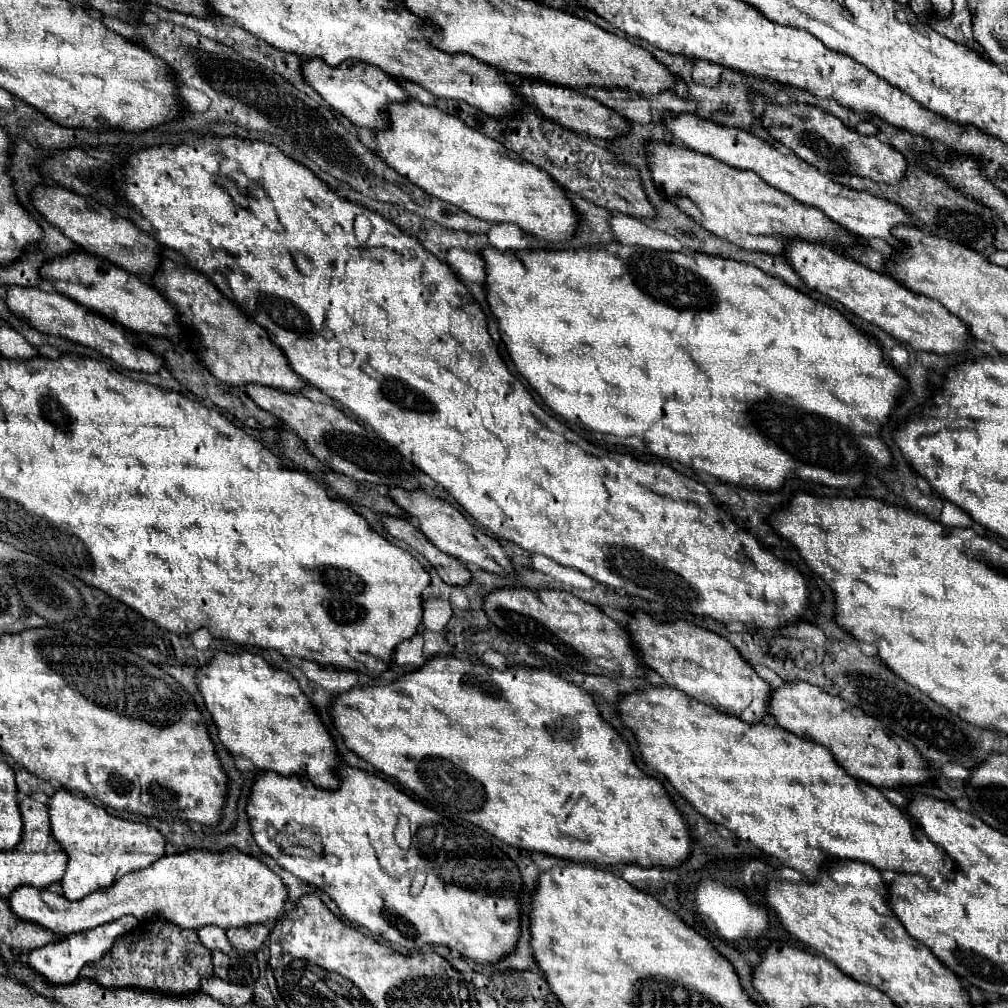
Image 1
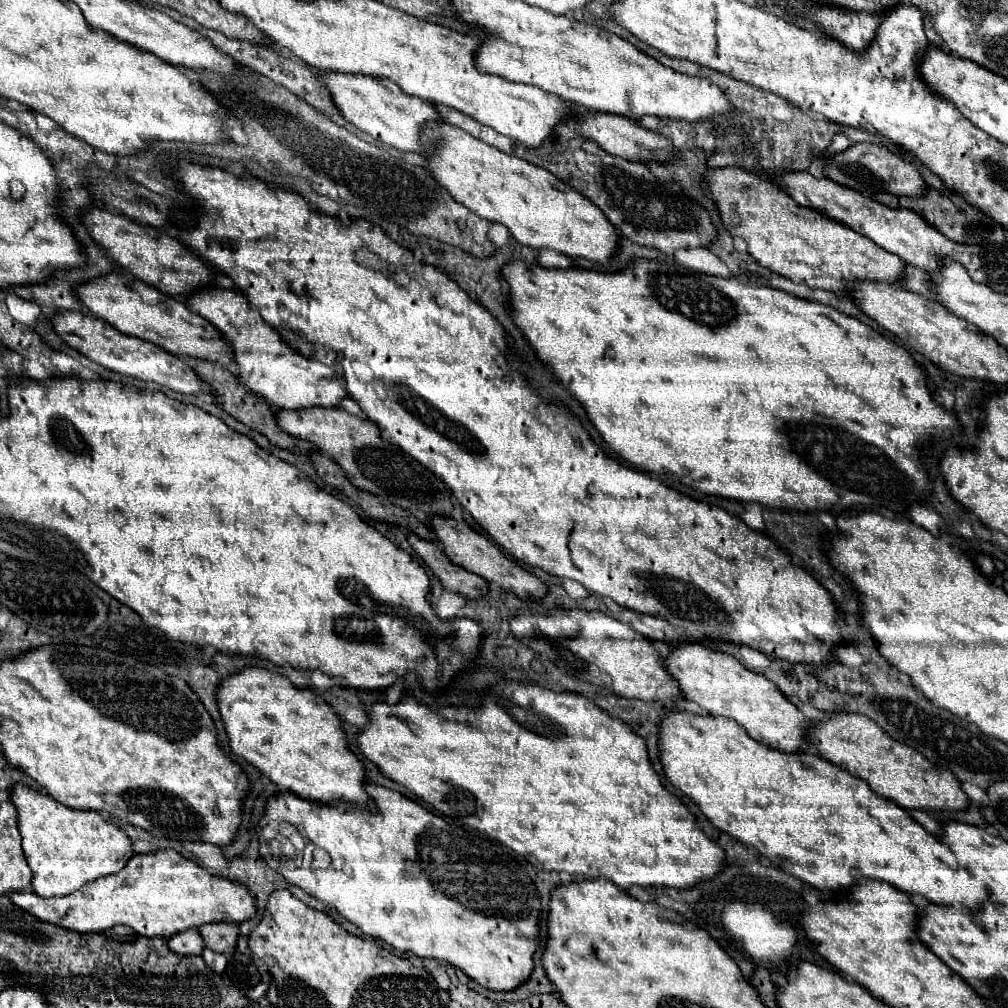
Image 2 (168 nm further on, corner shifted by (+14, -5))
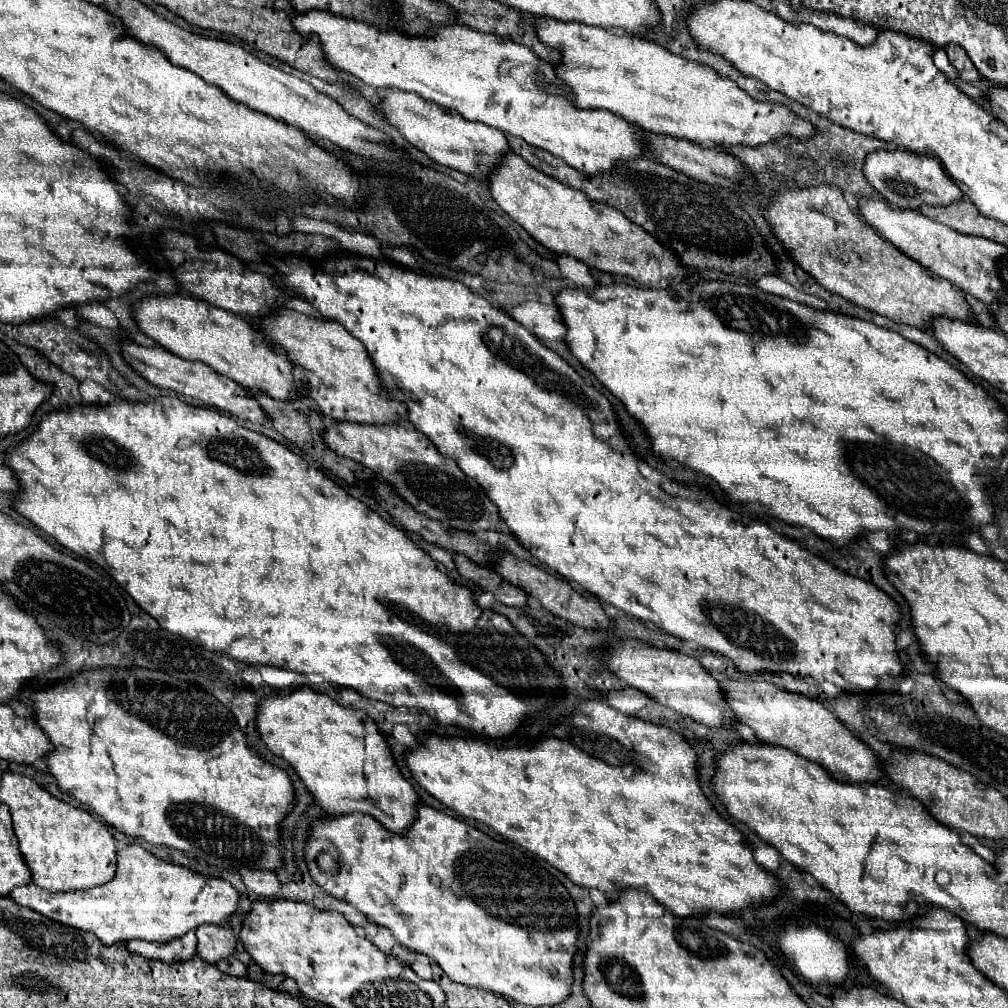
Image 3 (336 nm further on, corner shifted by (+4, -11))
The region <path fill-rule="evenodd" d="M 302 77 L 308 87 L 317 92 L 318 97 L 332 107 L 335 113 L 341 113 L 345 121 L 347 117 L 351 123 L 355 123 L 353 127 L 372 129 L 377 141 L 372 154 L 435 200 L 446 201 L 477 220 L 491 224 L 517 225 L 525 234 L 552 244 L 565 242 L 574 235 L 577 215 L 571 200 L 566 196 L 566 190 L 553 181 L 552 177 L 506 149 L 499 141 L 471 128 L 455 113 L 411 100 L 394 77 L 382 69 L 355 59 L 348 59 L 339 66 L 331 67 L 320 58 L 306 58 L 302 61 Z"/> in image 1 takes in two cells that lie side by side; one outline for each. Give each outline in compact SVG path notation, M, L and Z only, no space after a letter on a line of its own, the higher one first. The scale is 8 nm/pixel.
M306 58L302 61L302 77L308 87L317 92L318 97L332 107L335 113L341 113L345 121L347 117L351 123L355 123L355 128L383 128L388 122L387 105L411 100L394 77L374 65L355 59L348 59L339 66L331 67L320 58Z
M410 100L390 103L386 116L386 126L372 129L377 141L372 154L427 195L446 201L477 220L511 223L525 234L552 244L574 235L577 215L566 190L543 170L471 128L455 113Z

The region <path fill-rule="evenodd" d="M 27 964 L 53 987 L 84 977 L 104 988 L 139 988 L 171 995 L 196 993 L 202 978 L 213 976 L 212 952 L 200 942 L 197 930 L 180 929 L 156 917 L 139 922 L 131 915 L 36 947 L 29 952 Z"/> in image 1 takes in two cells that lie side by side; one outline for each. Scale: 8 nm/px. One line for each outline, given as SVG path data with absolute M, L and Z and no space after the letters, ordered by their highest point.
M123 915L123 917L115 919L115 921L99 925L99 927L94 927L81 933L62 936L54 943L36 947L29 952L27 964L41 979L46 980L53 987L73 983L80 977L80 972L82 972L84 965L100 961L105 954L109 953L111 946L114 945L118 937L132 931L138 924L139 920L137 917Z
M162 918L143 920L135 929L121 935L100 961L84 965L80 977L91 979L104 988L139 988L150 992L185 995L200 990L202 978L213 976L212 952L200 942L197 930L180 929Z

